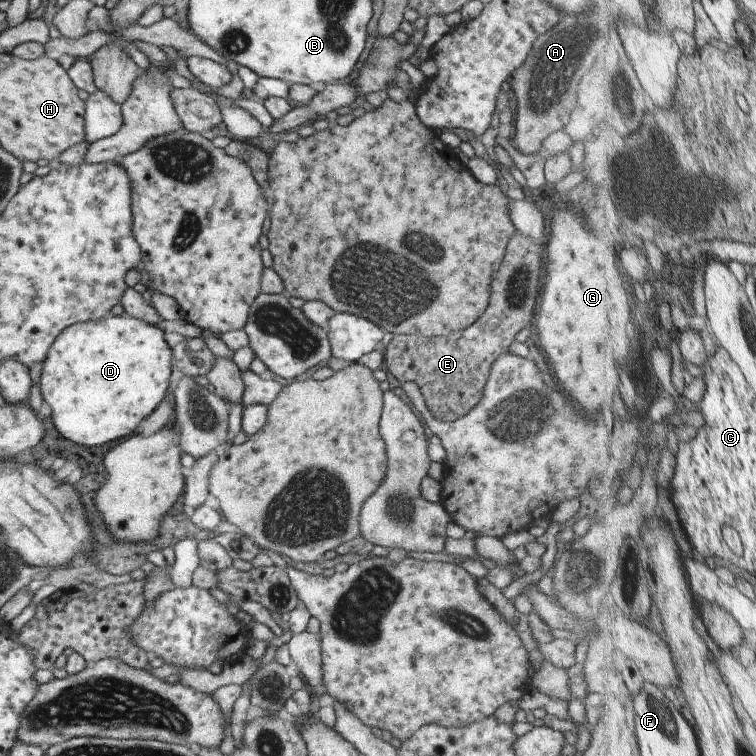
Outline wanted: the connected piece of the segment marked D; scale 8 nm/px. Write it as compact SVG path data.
M125 314L68 326L57 335L42 362L38 385L43 401L51 409L53 426L66 440L89 447L103 446L131 434L139 420L149 416L168 395L176 375L163 332Z

